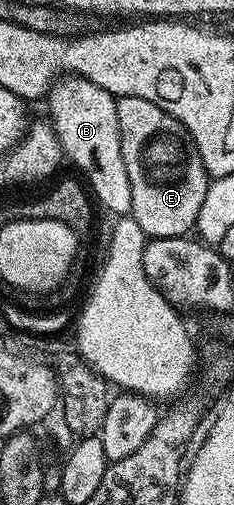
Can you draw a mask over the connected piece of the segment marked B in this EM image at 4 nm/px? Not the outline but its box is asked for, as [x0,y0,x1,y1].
[47,75,132,216]

